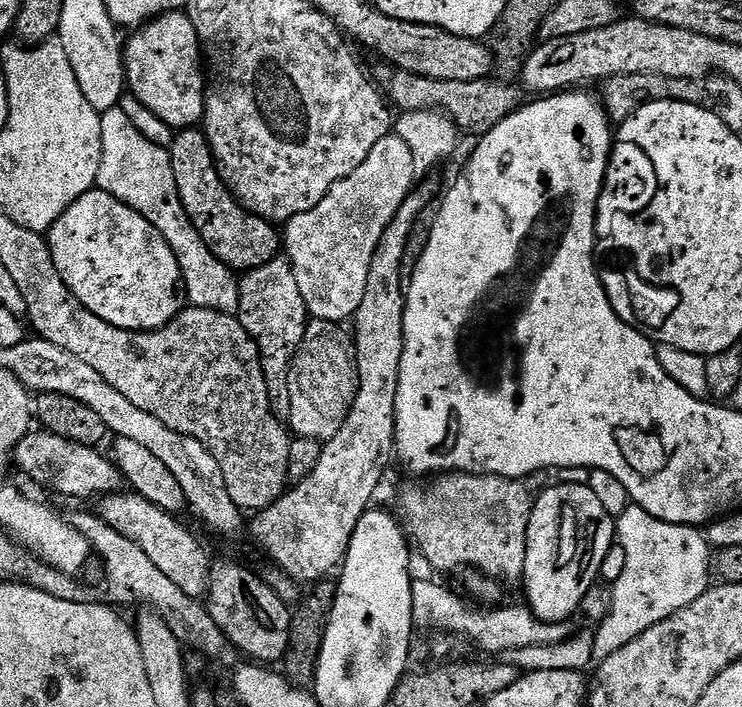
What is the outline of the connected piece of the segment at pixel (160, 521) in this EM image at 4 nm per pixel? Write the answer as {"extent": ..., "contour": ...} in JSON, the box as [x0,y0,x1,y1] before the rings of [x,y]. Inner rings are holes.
{"extent":[98,490,212,598],"contour":[[[121,490],[105,496],[99,501],[98,515],[105,520],[122,538],[130,538],[145,552],[146,558],[166,574],[166,578],[178,585],[185,594],[197,598],[208,591],[208,575],[212,572],[212,564],[208,560],[208,552],[200,545],[200,540],[184,524],[179,524],[177,517],[171,512],[154,506],[154,502],[146,502],[137,492]]]}

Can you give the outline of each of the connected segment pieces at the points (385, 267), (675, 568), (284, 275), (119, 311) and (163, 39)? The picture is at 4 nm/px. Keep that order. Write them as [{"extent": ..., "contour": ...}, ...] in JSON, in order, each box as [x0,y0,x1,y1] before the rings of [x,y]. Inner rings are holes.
[{"extent":[252,191,432,582],"contour":[[[412,191],[402,202],[398,214],[386,226],[378,250],[370,262],[370,274],[366,278],[366,294],[362,294],[362,306],[358,306],[354,317],[354,339],[356,341],[356,361],[358,362],[358,394],[342,430],[334,434],[322,447],[322,458],[314,466],[314,474],[298,485],[289,487],[284,495],[271,504],[269,508],[259,509],[255,513],[256,521],[252,524],[252,536],[256,544],[273,560],[275,567],[292,577],[297,582],[312,580],[320,582],[337,571],[343,565],[350,538],[358,522],[373,507],[372,499],[384,480],[384,471],[388,463],[394,460],[396,446],[396,399],[398,398],[398,378],[402,366],[404,349],[404,298],[406,295],[406,268],[404,272],[404,255],[408,252],[408,235],[416,224],[416,219],[424,212],[424,207],[432,200],[428,192]]]},{"extent":[502,506,714,672],"contour":[[[629,506],[616,520],[616,535],[618,542],[626,550],[626,570],[622,570],[622,578],[611,585],[612,609],[605,620],[599,621],[596,638],[590,632],[575,633],[569,639],[552,645],[536,645],[512,649],[502,656],[503,663],[518,666],[522,672],[537,672],[538,670],[570,670],[585,671],[594,655],[597,661],[610,658],[618,650],[622,650],[631,640],[638,638],[646,630],[650,630],[658,622],[678,614],[690,602],[694,602],[707,592],[710,587],[708,572],[713,571],[714,560],[710,555],[710,545],[705,533],[699,527],[686,524],[671,524],[665,520],[654,518],[645,508]]]},{"extent":[238,254,310,418],"contour":[[[277,254],[266,266],[258,266],[254,270],[243,273],[240,281],[240,310],[238,318],[242,326],[254,338],[254,342],[260,351],[262,362],[262,374],[266,378],[266,394],[272,403],[272,412],[281,418],[287,418],[290,414],[290,366],[294,354],[304,337],[304,331],[310,319],[308,307],[302,298],[302,290],[298,290],[298,278],[294,278],[294,266],[288,260],[287,255]]]},{"extent":[46,190,186,332],"contour":[[[93,190],[82,194],[82,198],[73,202],[62,218],[48,229],[46,239],[62,282],[86,310],[102,318],[102,322],[110,322],[110,326],[118,326],[127,332],[153,332],[169,324],[186,306],[182,270],[166,238],[162,238],[142,214],[109,192]]]},{"extent":[123,11,206,130],"contour":[[[183,11],[166,12],[155,20],[137,27],[127,37],[123,45],[124,74],[126,88],[136,95],[136,100],[148,112],[153,112],[164,124],[169,124],[172,130],[183,130],[199,125],[204,118],[204,93],[206,91],[206,72],[202,67],[202,49],[196,28],[192,24],[191,15]]]}]

